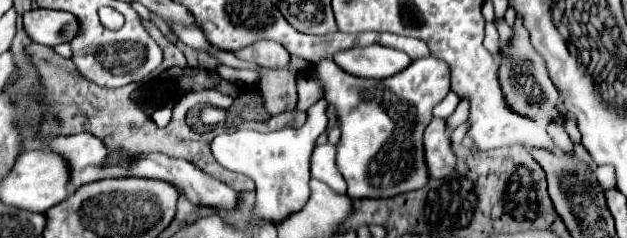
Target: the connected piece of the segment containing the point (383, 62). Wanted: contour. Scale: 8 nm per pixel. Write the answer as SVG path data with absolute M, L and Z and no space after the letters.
M372 43L368 47L352 47L336 53L334 63L346 73L352 73L358 77L386 79L396 75L404 67L408 67L410 57L392 47Z

